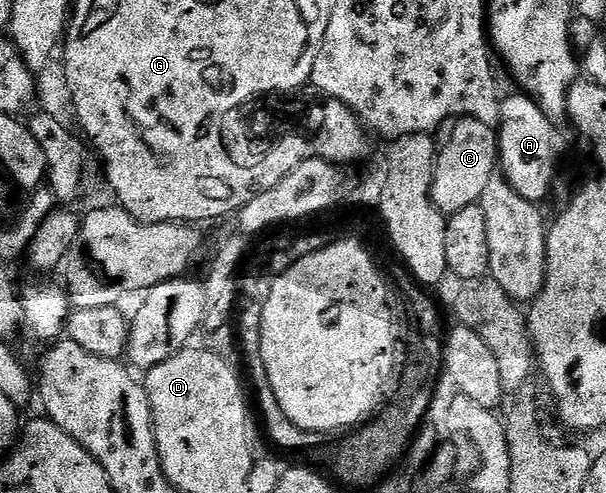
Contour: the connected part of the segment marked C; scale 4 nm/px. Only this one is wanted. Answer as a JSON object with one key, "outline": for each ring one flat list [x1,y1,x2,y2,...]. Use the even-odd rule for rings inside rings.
{"outline":[[474,118,451,121,444,134,444,141,441,139,438,144,436,168,432,171,432,201,439,212,451,214,477,203,482,190,486,190,486,182,497,175,498,136,493,125]]}

